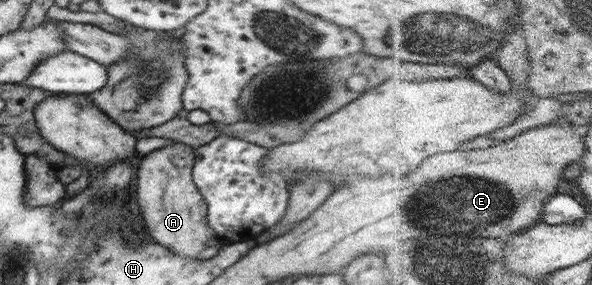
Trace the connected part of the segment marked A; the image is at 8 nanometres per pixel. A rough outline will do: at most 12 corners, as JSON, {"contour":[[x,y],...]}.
{"contour":[[193,148],[138,159],[135,200],[152,241],[198,259],[216,236]]}

